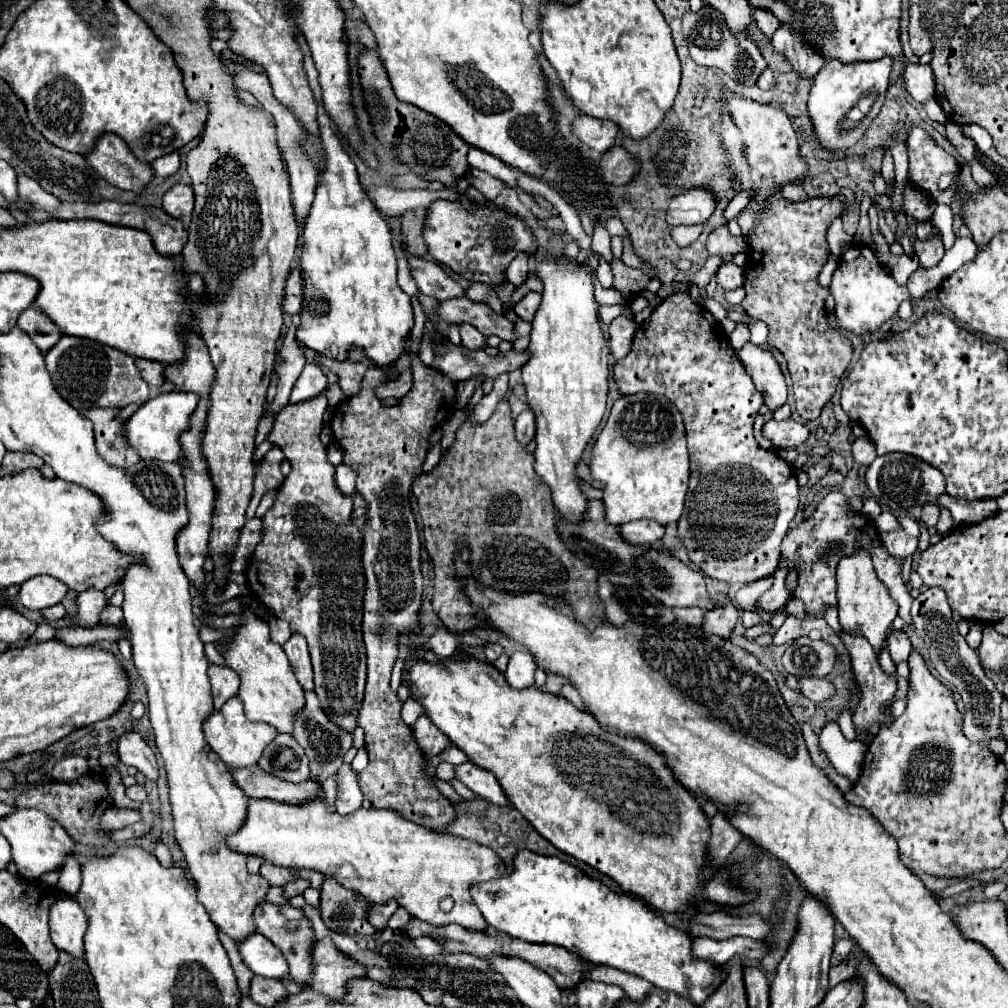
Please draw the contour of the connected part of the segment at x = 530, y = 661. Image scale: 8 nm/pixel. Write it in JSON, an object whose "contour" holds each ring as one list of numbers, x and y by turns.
{"contour":[[514,652,508,662,506,670,506,680,514,688,528,688,534,684,534,672,536,672,536,662,530,652]]}

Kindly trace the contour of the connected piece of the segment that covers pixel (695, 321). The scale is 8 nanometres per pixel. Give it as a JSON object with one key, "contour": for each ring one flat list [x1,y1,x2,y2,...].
{"contour":[[688,292,668,296,650,318,638,326,632,350,614,366,614,382,622,394,662,394,676,402,682,412,692,474,686,506,678,520,678,536,688,548,694,566,710,578,728,584,750,584,772,576,778,566,780,544,798,510,796,472,784,458,770,450,762,450,754,440,752,426,764,398,758,394,752,378,728,344,728,336,720,322,706,308,698,306]]}

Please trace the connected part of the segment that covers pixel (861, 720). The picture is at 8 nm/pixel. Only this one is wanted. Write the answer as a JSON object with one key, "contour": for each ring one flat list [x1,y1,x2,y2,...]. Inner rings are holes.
{"contour":[[838,632,840,640,844,642,844,646,848,648,850,652,850,658,852,658,852,668,854,668,854,674,856,674,856,680,860,684,860,690,862,690,862,698,860,698,860,704,858,704,858,710,854,714,854,726,860,728,862,732,868,732,870,726,880,726,880,724,890,724,894,718,890,714,884,712,886,704,892,702,894,694,896,694,896,678,886,674,880,664,878,664,878,656,874,654,874,648,870,646,870,642,866,642,866,638,862,638,860,634,844,634,844,632]]}

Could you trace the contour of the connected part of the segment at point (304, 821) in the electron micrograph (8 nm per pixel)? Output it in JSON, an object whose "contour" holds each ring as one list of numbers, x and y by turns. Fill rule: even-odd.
{"contour":[[250,798,248,818,240,832,228,838,228,846,244,854,264,856,276,866,322,872,324,876,336,878,342,886,370,898,374,904,396,900,412,918,432,926,454,922,478,932,484,932,488,924,470,898,470,886,502,878,502,874,508,872,508,866,494,850,466,838,426,830,398,818,392,810,360,808,350,816,328,814,322,798,302,806],[446,896,454,900,450,912,440,908]]}

